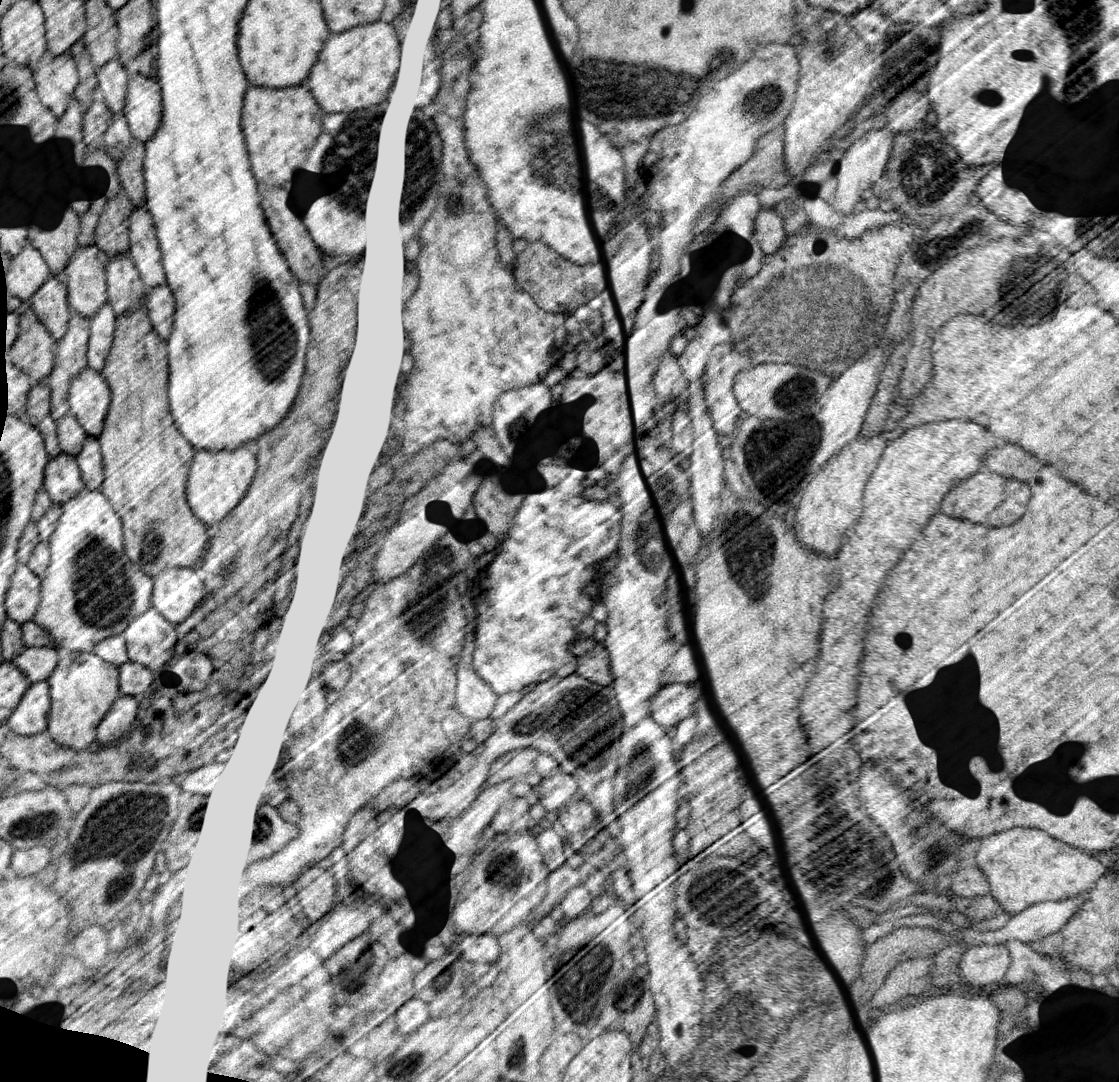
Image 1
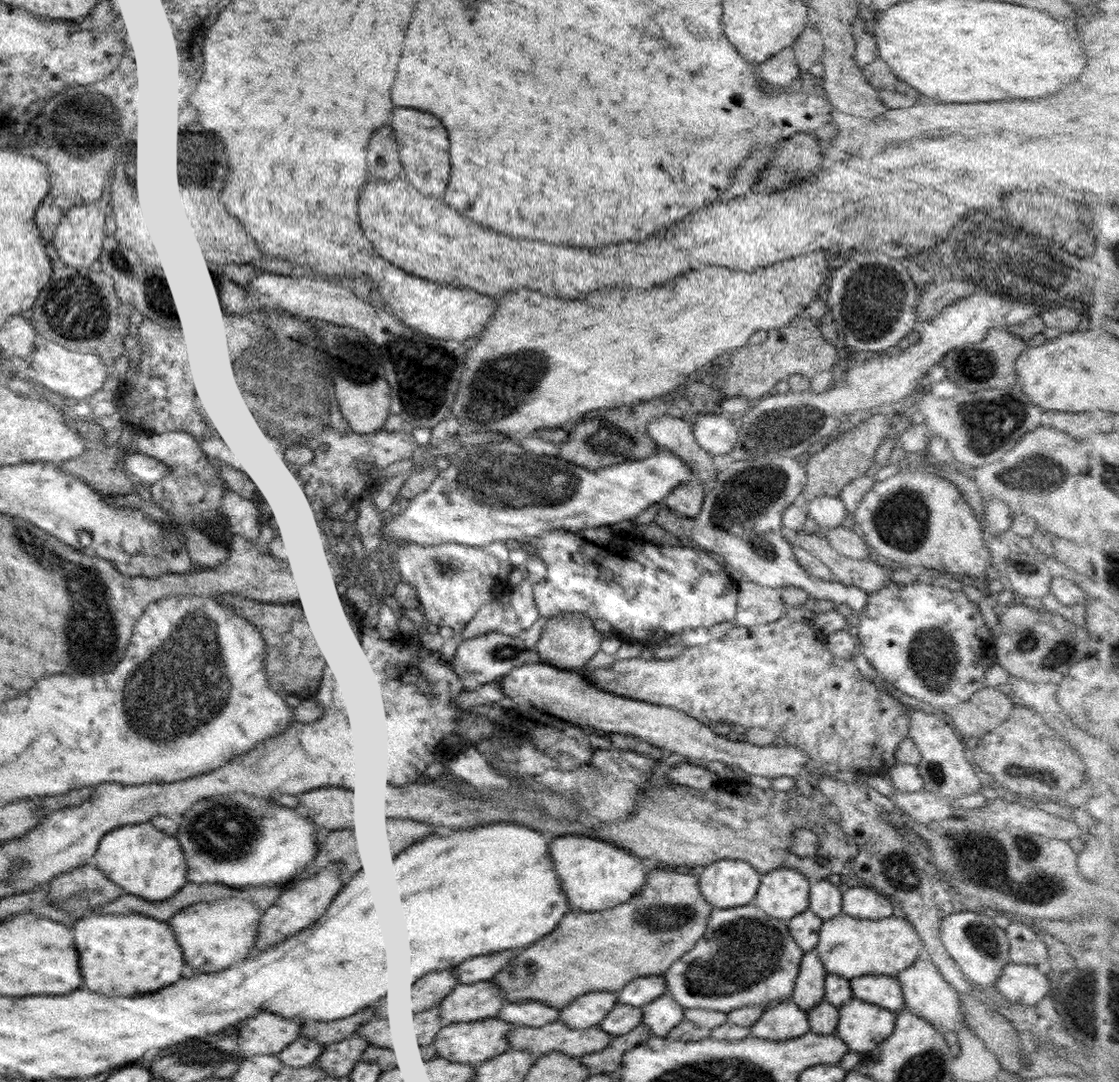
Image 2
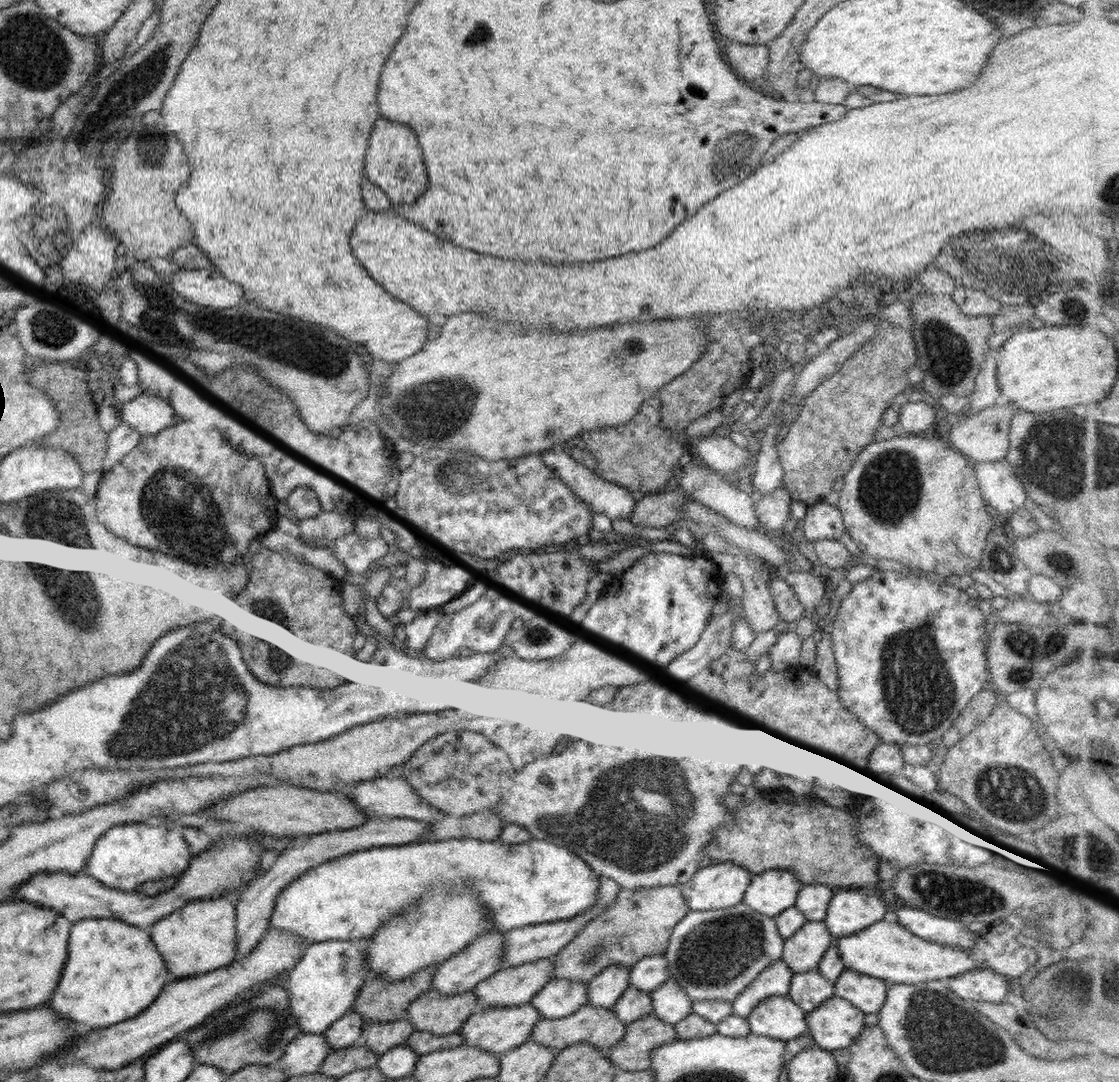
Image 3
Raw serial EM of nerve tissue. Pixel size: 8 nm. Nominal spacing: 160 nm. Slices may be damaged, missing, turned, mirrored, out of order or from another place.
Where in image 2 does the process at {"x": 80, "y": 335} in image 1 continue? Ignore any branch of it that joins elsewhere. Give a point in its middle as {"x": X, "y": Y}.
{"x": 559, "y": 1036}

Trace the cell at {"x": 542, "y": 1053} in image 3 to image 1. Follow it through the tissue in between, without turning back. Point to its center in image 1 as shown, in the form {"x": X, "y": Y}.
{"x": 50, "y": 305}

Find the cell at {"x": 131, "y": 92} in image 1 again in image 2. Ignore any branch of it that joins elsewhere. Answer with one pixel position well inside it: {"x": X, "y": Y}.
{"x": 264, "y": 1035}

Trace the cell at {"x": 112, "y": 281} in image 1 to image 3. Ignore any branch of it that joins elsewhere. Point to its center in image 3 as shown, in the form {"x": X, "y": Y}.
{"x": 511, "y": 987}

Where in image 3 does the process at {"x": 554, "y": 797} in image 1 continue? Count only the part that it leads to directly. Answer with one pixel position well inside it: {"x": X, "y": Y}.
{"x": 823, "y": 522}

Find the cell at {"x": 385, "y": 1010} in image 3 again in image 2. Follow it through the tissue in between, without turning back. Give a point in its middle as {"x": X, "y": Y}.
{"x": 328, "y": 1032}

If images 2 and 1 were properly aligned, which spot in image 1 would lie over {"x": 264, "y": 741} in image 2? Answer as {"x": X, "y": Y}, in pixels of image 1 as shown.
{"x": 477, "y": 216}

